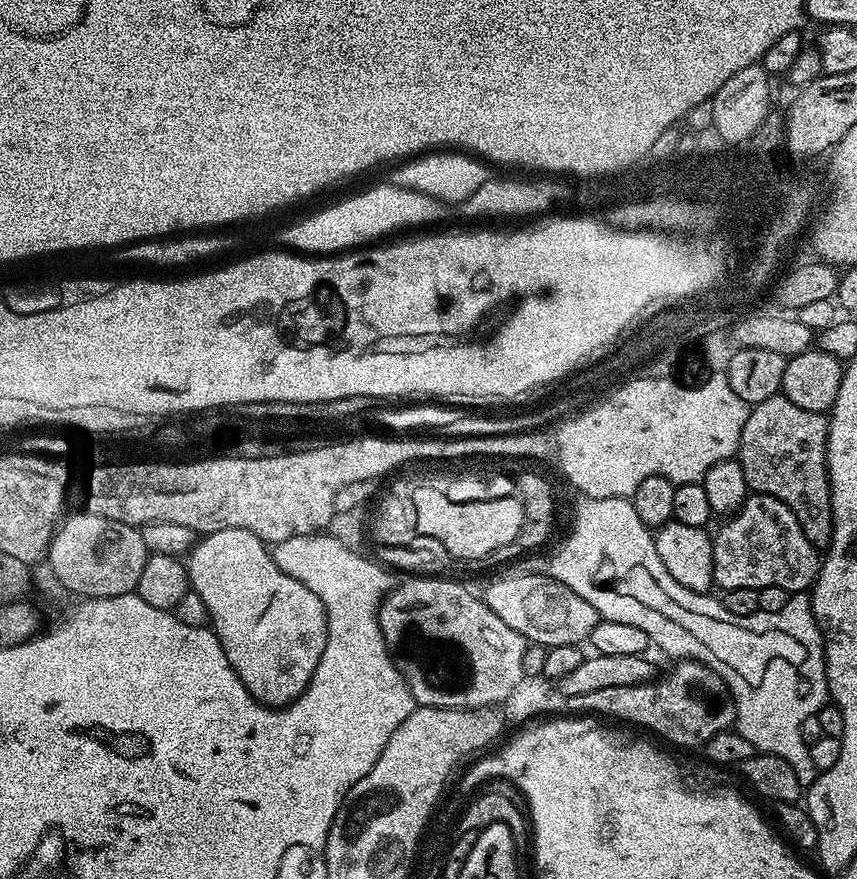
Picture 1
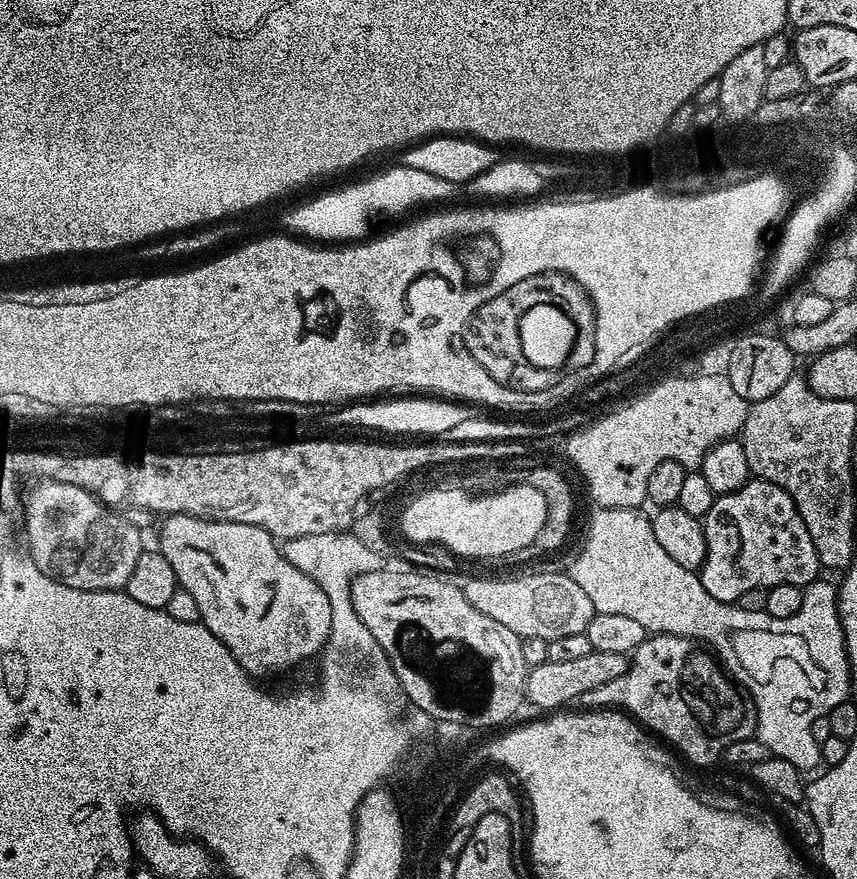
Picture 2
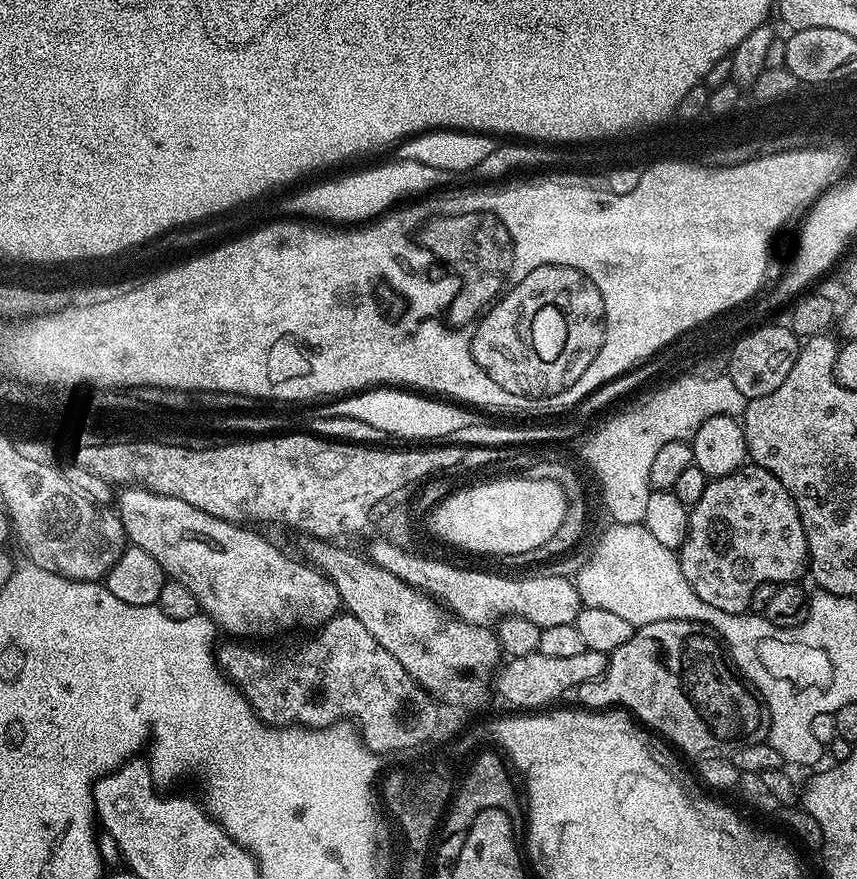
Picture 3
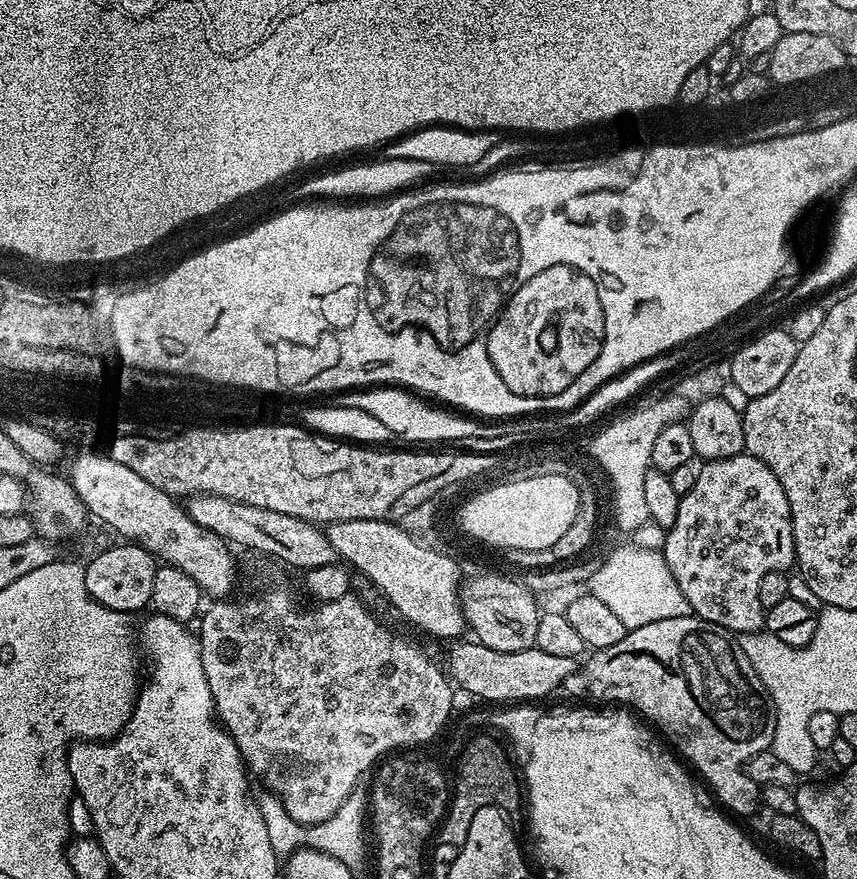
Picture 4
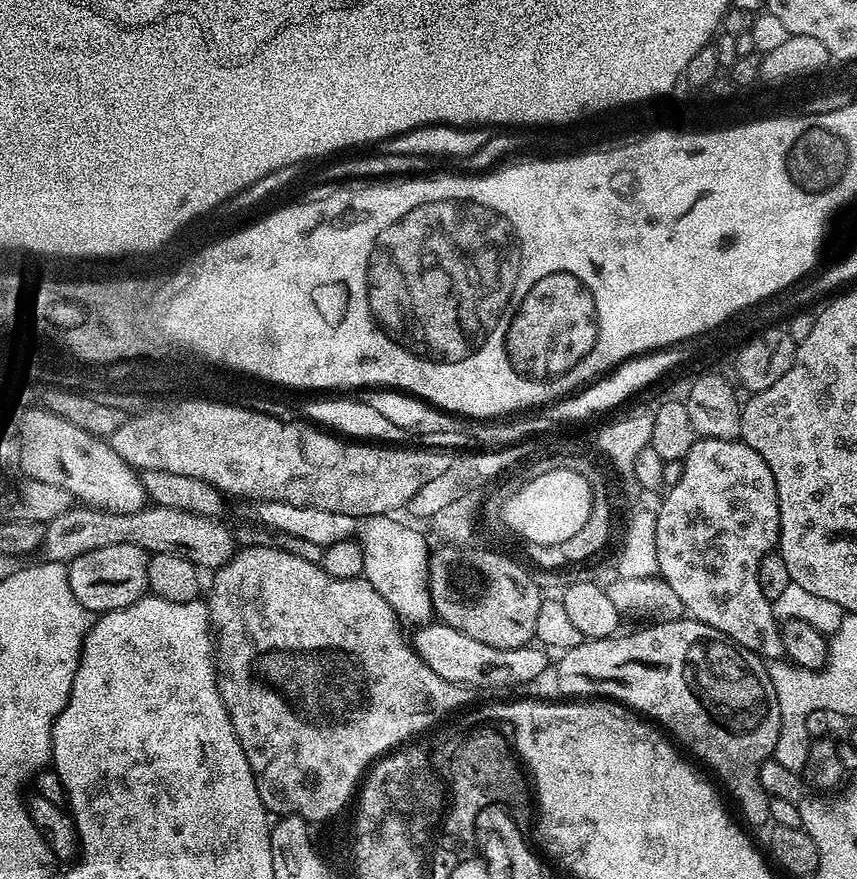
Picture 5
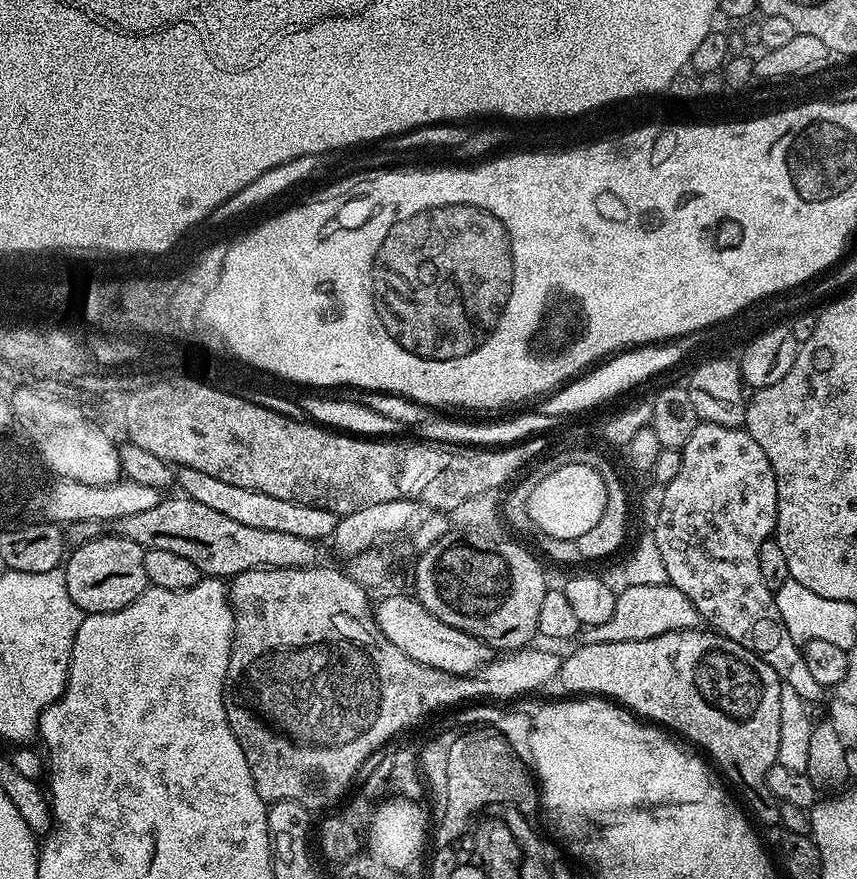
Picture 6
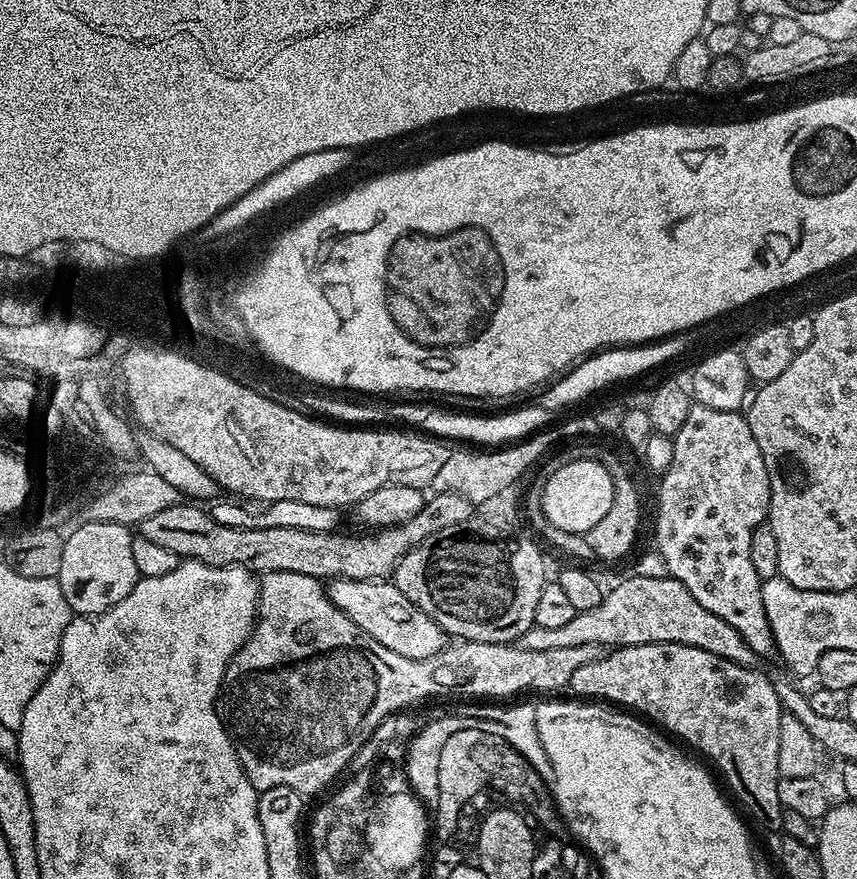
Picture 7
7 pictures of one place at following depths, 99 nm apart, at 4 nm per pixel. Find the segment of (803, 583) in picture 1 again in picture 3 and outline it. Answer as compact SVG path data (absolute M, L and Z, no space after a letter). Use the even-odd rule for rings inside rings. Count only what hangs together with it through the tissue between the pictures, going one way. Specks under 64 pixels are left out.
M745 466L739 472L731 472L728 476L709 479L706 490L702 492L702 498L696 504L691 505L688 514L688 536L678 549L678 559L686 582L690 582L694 594L698 594L698 598L702 598L702 602L710 602L710 606L718 606L718 610L726 610L730 614L744 614L749 611L752 595L754 590L758 590L758 586L763 584L779 586L796 582L801 579L800 575L805 575L808 572L808 543L806 542L806 534L802 530L802 518L786 490L786 486L782 486L782 482L778 482L778 478L774 478L774 474L770 474L766 470L755 466Z

